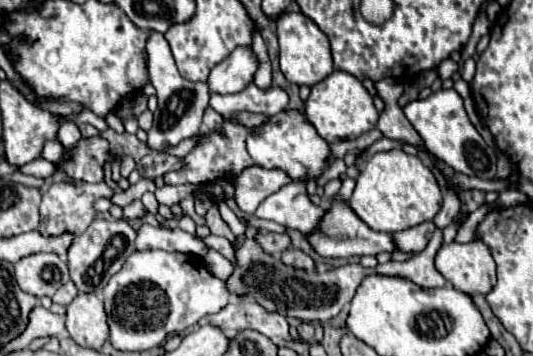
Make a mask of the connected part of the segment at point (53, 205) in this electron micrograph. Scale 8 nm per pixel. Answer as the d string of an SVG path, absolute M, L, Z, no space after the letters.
M58 182L52 184L50 190L42 196L42 204L40 204L40 232L44 232L44 236L52 236L56 232L76 232L76 236L80 236L84 232L84 228L88 228L88 224L94 220L96 212L92 208L94 200L98 198L110 198L114 192L108 188L106 182L100 184L72 184L72 182Z

